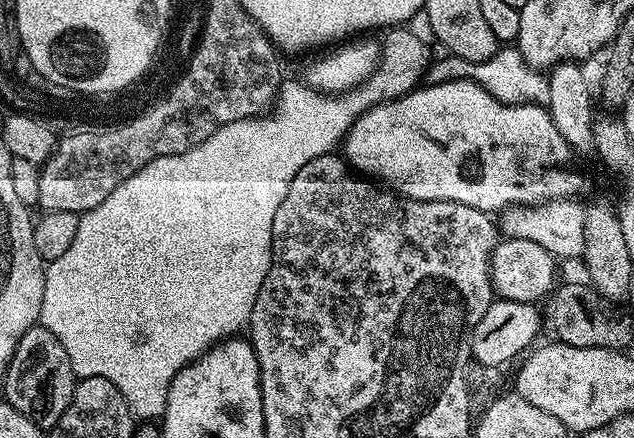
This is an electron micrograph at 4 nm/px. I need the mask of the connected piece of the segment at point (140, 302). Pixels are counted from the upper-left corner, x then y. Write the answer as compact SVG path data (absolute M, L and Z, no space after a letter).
M397 25L385 34L388 36L382 39L382 54L379 63L376 64L376 71L360 86L335 95L318 91L299 78L296 78L297 80L285 78L281 82L280 92L276 95L274 110L271 113L257 115L250 119L239 119L230 125L222 125L209 139L194 145L194 149L186 149L186 153L181 155L158 157L150 161L142 169L138 169L138 173L126 177L126 181L122 181L122 185L118 185L118 189L114 189L114 193L110 193L110 197L106 197L102 205L94 205L94 209L80 215L78 234L70 244L70 249L66 249L66 253L62 253L58 261L47 264L42 289L42 309L38 320L39 326L50 329L50 333L54 333L58 341L62 341L62 349L66 349L66 357L70 357L70 365L80 379L106 377L106 381L111 381L114 389L122 393L128 408L132 410L137 420L156 421L163 416L166 409L166 401L176 374L188 363L199 359L205 351L224 342L225 339L233 338L247 328L248 318L252 316L254 309L254 301L258 297L258 289L262 289L262 281L272 264L274 213L278 205L282 205L282 197L286 197L290 189L290 181L298 177L298 169L314 161L314 157L333 154L348 136L348 131L354 125L356 118L363 115L369 107L377 107L380 103L402 97L421 86L430 66L429 44L418 32L411 31L410 28L411 26L408 25Z

